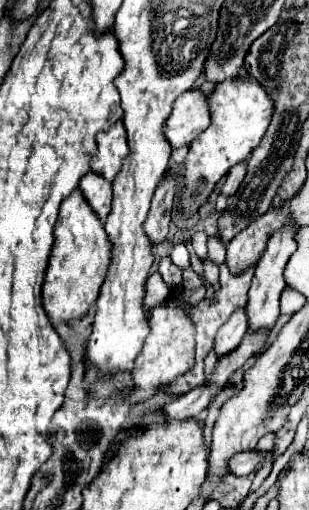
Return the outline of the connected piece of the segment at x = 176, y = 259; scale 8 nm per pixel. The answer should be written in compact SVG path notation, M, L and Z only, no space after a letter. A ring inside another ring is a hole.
M182 243L174 245L174 249L172 249L172 253L170 253L170 259L172 259L172 263L178 265L180 269L188 269L188 267L190 267L190 255L188 255L188 249L186 249Z

